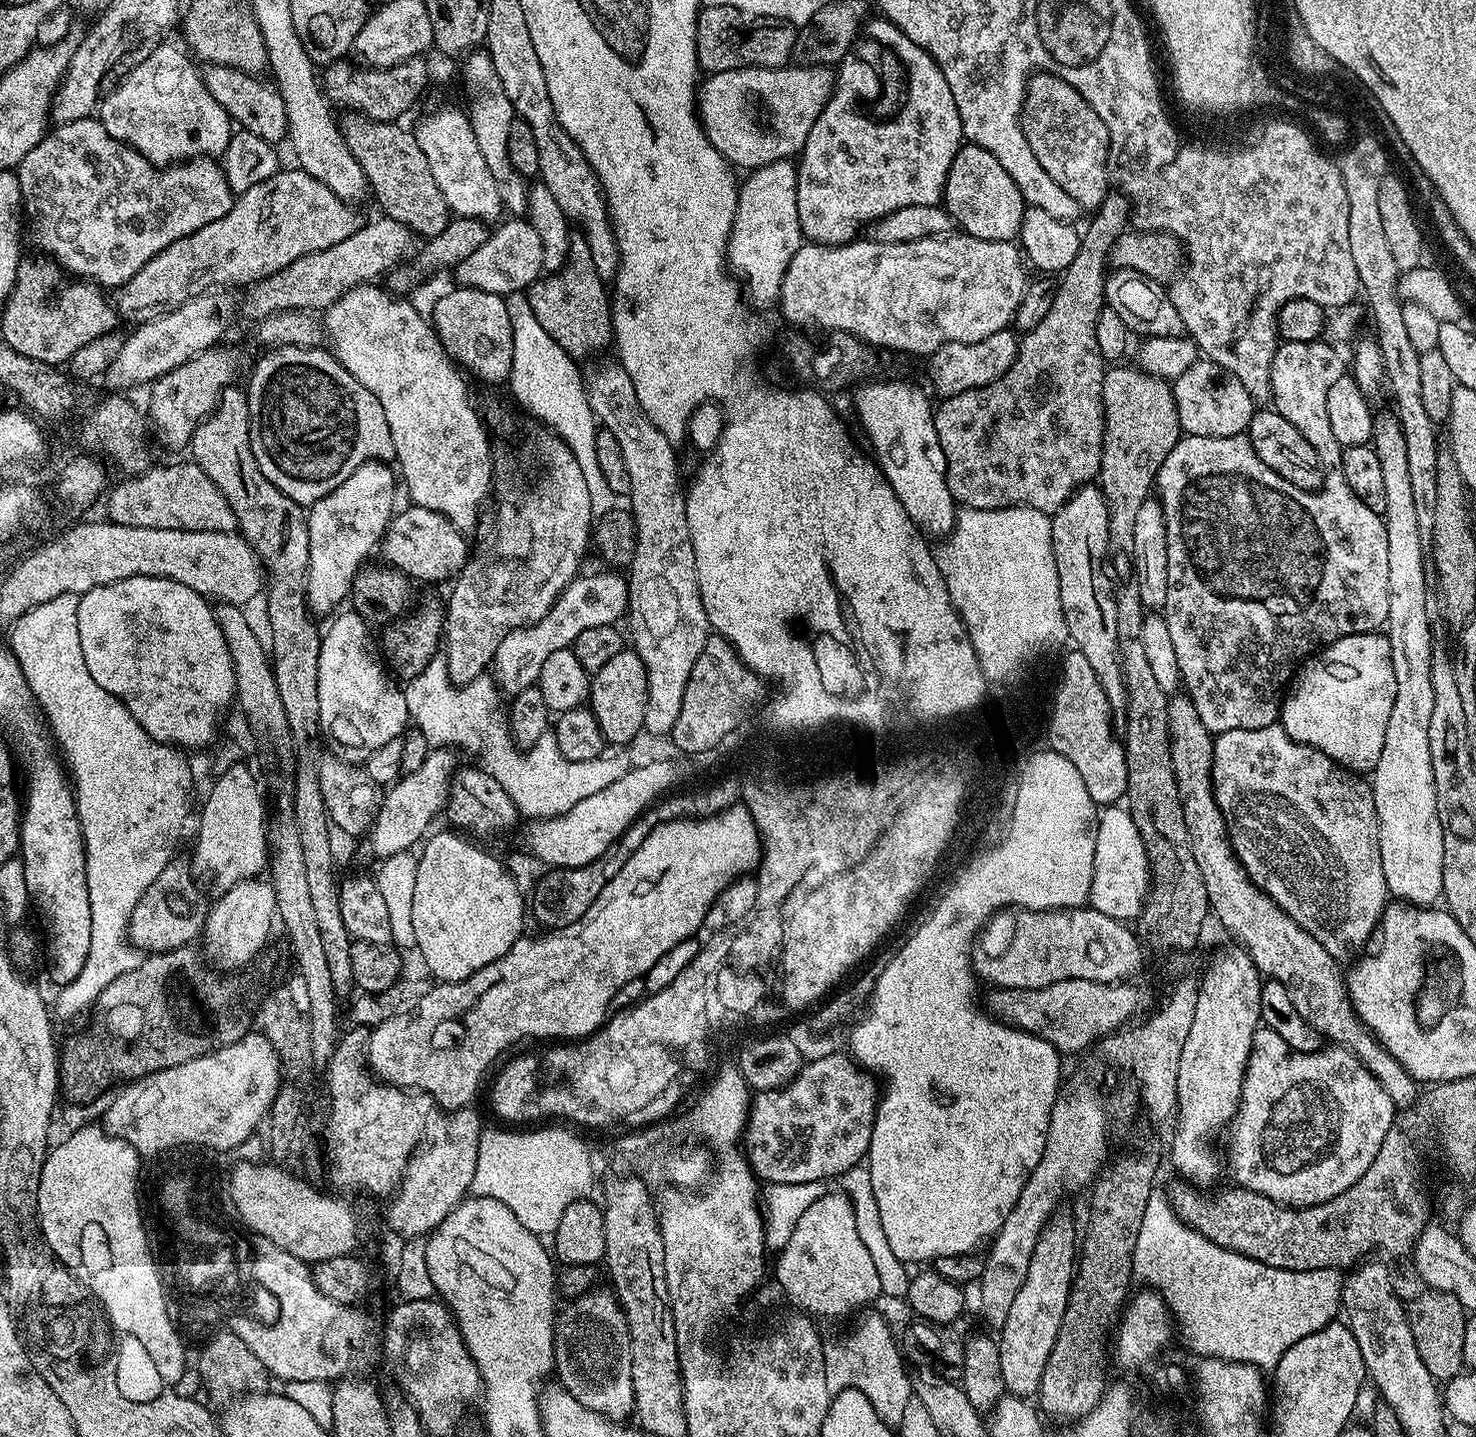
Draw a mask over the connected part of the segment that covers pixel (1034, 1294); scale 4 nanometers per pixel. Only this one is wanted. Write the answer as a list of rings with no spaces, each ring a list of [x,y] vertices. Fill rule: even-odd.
[[[1053,1215],[1034,1242],[1026,1276],[1014,1294],[1014,1304],[1010,1306],[1010,1314],[1006,1314],[1004,1327],[998,1332],[1002,1378],[1005,1389],[1011,1395],[1028,1398],[1040,1387],[1042,1370],[1046,1370],[1046,1358],[1050,1358],[1050,1350],[1054,1348],[1054,1338],[1068,1304],[1077,1259],[1077,1229],[1076,1232],[1072,1229],[1070,1217]]]

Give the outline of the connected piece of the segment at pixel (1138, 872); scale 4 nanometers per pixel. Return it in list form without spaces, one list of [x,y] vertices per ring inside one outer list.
[[[1120,806],[1101,807],[1094,824],[1092,881],[1088,887],[1088,904],[1110,918],[1132,922],[1144,909],[1149,887],[1148,859],[1131,814]]]

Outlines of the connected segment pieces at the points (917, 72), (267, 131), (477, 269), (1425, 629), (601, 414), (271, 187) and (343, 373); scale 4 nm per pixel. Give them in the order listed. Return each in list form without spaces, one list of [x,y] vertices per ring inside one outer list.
[[[887,18],[879,19],[869,19],[863,25],[862,32],[864,37],[857,39],[850,54],[839,61],[838,73],[834,78],[832,97],[826,102],[822,114],[818,114],[818,122],[814,122],[814,126],[804,143],[804,150],[798,156],[796,170],[798,218],[800,219],[800,229],[804,231],[804,240],[814,244],[823,244],[825,246],[851,244],[853,240],[857,239],[859,232],[856,231],[863,224],[868,224],[867,226],[875,225],[876,221],[888,216],[891,212],[897,212],[902,206],[940,204],[944,195],[946,178],[950,174],[950,166],[954,162],[958,150],[962,147],[964,131],[958,114],[958,106],[954,106],[954,94],[950,94],[950,86],[942,74],[940,65],[937,64],[936,59],[929,52],[922,50],[914,42],[910,42],[910,38],[906,38],[904,31],[896,27],[891,20]]]
[[[208,64],[205,69],[203,69],[202,77],[206,90],[214,96],[215,102],[225,108],[229,117],[243,131],[258,134],[273,146],[279,145],[279,140],[283,141],[287,137],[286,108],[279,92],[271,83],[263,84],[255,75],[240,72],[237,68],[226,68],[222,64]]]
[[[510,218],[497,231],[494,230],[478,250],[454,268],[456,282],[461,287],[485,290],[503,296],[530,288],[533,281],[543,273],[542,242],[527,219]]]
[[[1395,415],[1375,417],[1370,444],[1376,449],[1378,462],[1382,462],[1382,478],[1386,485],[1386,510],[1382,514],[1386,526],[1386,546],[1390,546],[1388,587],[1390,610],[1386,635],[1390,642],[1390,658],[1394,662],[1396,683],[1394,710],[1390,710],[1390,722],[1386,725],[1386,742],[1382,746],[1382,758],[1378,758],[1376,771],[1370,776],[1380,827],[1382,874],[1389,893],[1397,901],[1413,906],[1432,906],[1441,899],[1444,887],[1442,886],[1442,822],[1438,822],[1438,802],[1434,798],[1434,766],[1430,762],[1430,713],[1434,710],[1434,688],[1430,686],[1430,666],[1434,637],[1432,637],[1432,620],[1428,617],[1430,574],[1426,569],[1426,541],[1418,530],[1418,510],[1414,510],[1414,494],[1410,494],[1410,470],[1406,470],[1406,438],[1400,431],[1400,421]]]
[[[612,362],[612,364],[604,364],[601,366],[601,368],[596,368],[593,370],[592,373],[587,374],[586,376],[586,393],[588,395],[588,405],[592,408],[592,415],[596,417],[597,421],[602,425],[603,431],[609,432],[610,435],[615,438],[615,440],[618,442],[618,446],[622,450],[622,462],[626,466],[626,474],[628,475],[628,483],[630,485],[630,501],[632,500],[632,506],[630,506],[630,512],[633,516],[636,518],[636,553],[634,554],[634,558],[632,559],[632,563],[630,565],[630,571],[627,573],[626,579],[628,582],[628,611],[626,613],[626,625],[628,624],[628,628],[630,631],[632,631],[632,640],[630,636],[630,644],[631,647],[636,651],[640,657],[642,658],[642,662],[646,666],[646,674],[648,675],[648,701],[646,702],[646,718],[644,719],[644,732],[647,733],[647,735],[652,736],[664,736],[667,737],[669,733],[671,733],[672,727],[674,726],[674,722],[678,722],[678,714],[682,711],[682,696],[686,694],[686,684],[690,682],[690,676],[692,674],[692,671],[694,670],[694,664],[698,662],[698,654],[702,654],[702,650],[706,646],[706,642],[708,641],[708,637],[710,635],[710,625],[708,623],[708,615],[706,614],[706,610],[704,609],[704,606],[702,604],[702,598],[700,597],[700,587],[698,586],[698,582],[696,581],[696,559],[694,558],[694,550],[692,549],[692,539],[690,538],[690,530],[688,529],[688,523],[686,522],[686,514],[684,513],[684,501],[686,499],[685,493],[682,491],[682,484],[680,488],[680,476],[678,473],[676,473],[676,452],[677,449],[669,442],[668,439],[662,435],[652,425],[650,422],[650,418],[647,414],[642,410],[642,406],[638,402],[638,394],[634,390],[634,386],[630,382],[630,374],[626,374],[626,370],[622,367],[620,367],[619,363]]]
[[[292,166],[289,172],[277,170],[273,176],[266,178],[258,186],[250,186],[250,190],[239,193],[233,199],[232,209],[221,220],[202,226],[194,234],[186,234],[186,238],[178,238],[178,242],[170,242],[134,278],[130,278],[115,289],[114,307],[121,321],[132,320],[133,325],[143,324],[155,316],[165,316],[178,306],[190,302],[196,296],[203,296],[209,290],[216,290],[219,284],[244,284],[253,282],[302,258],[306,254],[314,254],[326,250],[330,246],[338,246],[346,238],[350,238],[357,230],[358,221],[345,201],[339,200],[322,182],[315,180],[299,167]]]
[[[286,346],[265,351],[265,356],[257,362],[252,377],[246,383],[250,446],[254,450],[254,458],[262,474],[266,474],[266,478],[286,494],[286,498],[294,498],[294,502],[302,506],[311,506],[342,486],[358,466],[369,462],[388,462],[396,454],[386,414],[382,414],[378,398],[374,398],[374,394],[370,394],[370,390],[366,390],[350,370],[343,368],[331,351],[323,352],[322,349],[320,346]]]

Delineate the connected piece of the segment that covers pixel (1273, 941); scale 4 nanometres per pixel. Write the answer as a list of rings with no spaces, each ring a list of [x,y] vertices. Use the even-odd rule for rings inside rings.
[[[1176,694],[1167,701],[1168,737],[1170,738],[1170,762],[1174,768],[1174,782],[1178,786],[1178,798],[1182,806],[1182,818],[1186,820],[1188,842],[1192,847],[1194,862],[1202,874],[1202,882],[1206,886],[1208,907],[1211,915],[1220,919],[1220,924],[1237,940],[1239,947],[1247,952],[1261,977],[1277,980],[1290,994],[1290,1002],[1294,1002],[1294,1010],[1302,1014],[1304,1021],[1312,1027],[1313,1033],[1319,1034],[1325,1041],[1333,1045],[1349,1048],[1374,1075],[1379,1077],[1380,1084],[1397,1101],[1415,1101],[1418,1096],[1418,1081],[1385,1050],[1383,1044],[1368,1031],[1359,1016],[1352,1008],[1352,1001],[1342,987],[1342,978],[1336,974],[1337,961],[1318,943],[1302,926],[1298,926],[1292,918],[1285,914],[1261,888],[1256,887],[1246,870],[1240,865],[1240,859],[1234,855],[1232,843],[1228,840],[1228,831],[1224,826],[1216,795],[1212,792],[1212,749],[1213,733],[1202,726],[1198,712],[1194,710],[1194,702],[1186,694]]]

